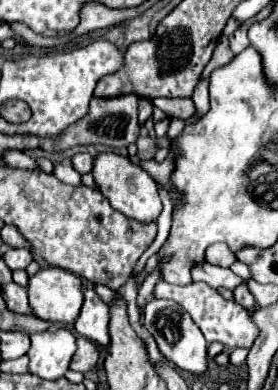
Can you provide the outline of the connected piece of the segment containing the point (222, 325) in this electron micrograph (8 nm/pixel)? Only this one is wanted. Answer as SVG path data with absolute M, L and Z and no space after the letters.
M159 280L155 284L153 296L155 298L171 298L177 304L181 304L191 314L193 322L197 322L197 326L205 334L207 342L221 342L221 344L225 344L225 348L231 350L231 348L237 348L237 346L249 348L255 342L255 338L257 338L257 326L253 324L249 312L245 308L237 306L237 302L233 302L233 300L225 300L211 286L205 286L201 282L193 282L189 286L173 286L169 282Z

